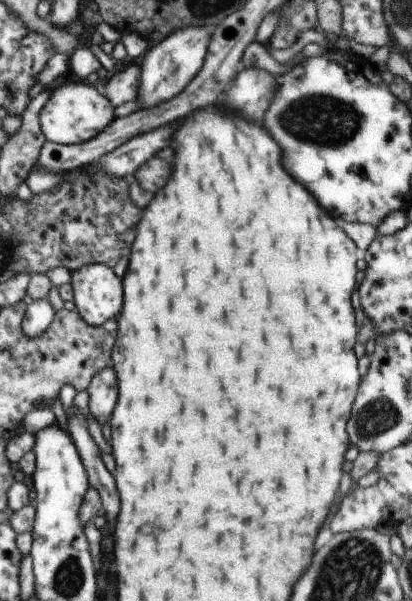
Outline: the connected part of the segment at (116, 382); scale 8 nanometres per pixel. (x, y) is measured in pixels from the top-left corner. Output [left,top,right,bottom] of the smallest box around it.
[90,368,122,426]

